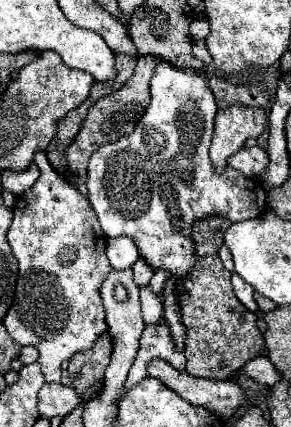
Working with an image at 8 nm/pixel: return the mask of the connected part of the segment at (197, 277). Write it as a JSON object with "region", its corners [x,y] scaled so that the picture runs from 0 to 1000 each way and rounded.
{"region":[[[711,506],[670,515],[656,557],[670,567],[670,618],[656,637],[615,656],[615,721],[622,754],[643,773],[636,838],[643,876],[725,890],[780,890],[863,838],[911,820],[904,782],[883,768],[883,740],[856,731],[794,674],[794,637],[759,618],[746,590],[766,571],[766,548],[794,529],[773,506]]]}

